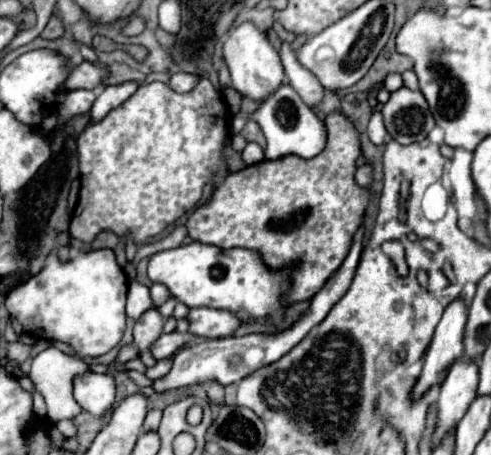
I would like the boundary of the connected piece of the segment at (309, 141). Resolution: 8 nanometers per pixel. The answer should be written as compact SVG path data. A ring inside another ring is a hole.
M281 85L267 101L263 101L259 105L259 109L255 113L235 115L231 119L231 133L237 135L249 119L255 119L267 137L267 155L265 155L267 159L281 159L285 155L299 155L303 159L311 159L311 157L319 155L327 143L325 123L313 113L311 107L307 107L301 101L297 91L293 91L293 87L289 87L289 85Z

